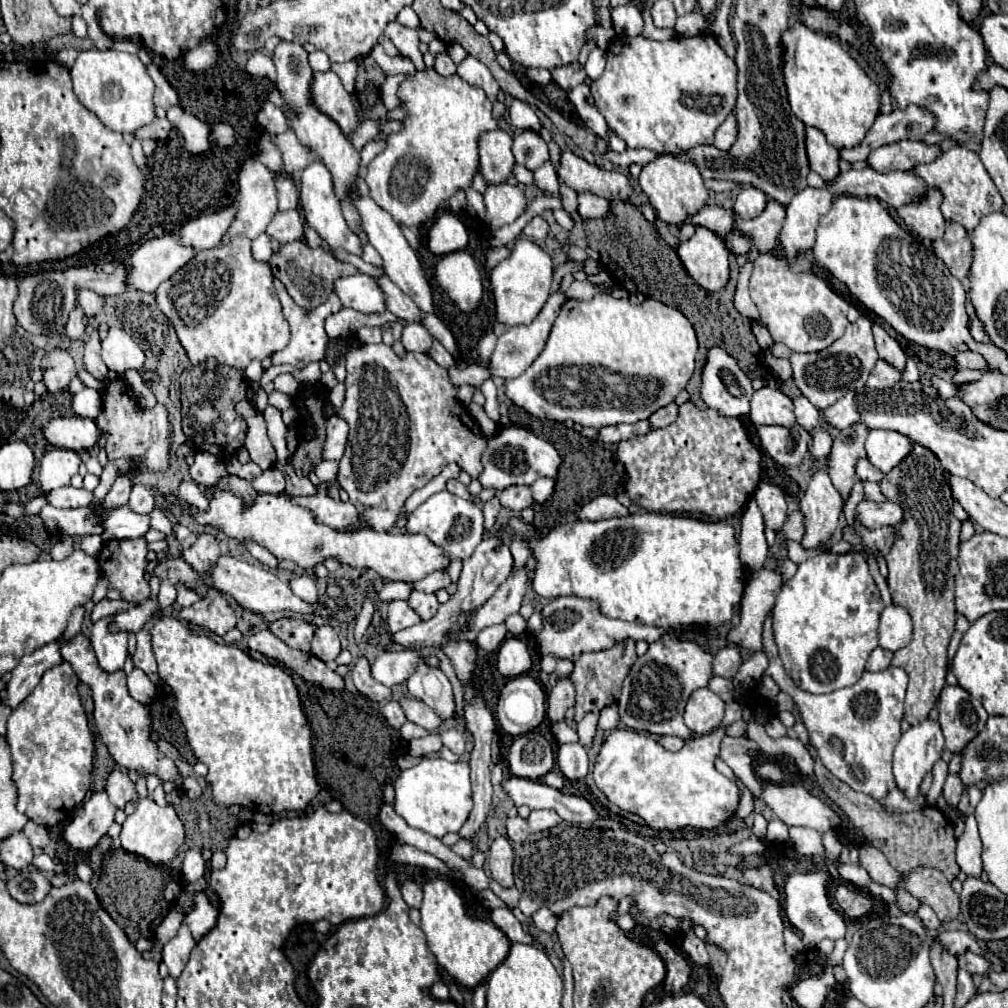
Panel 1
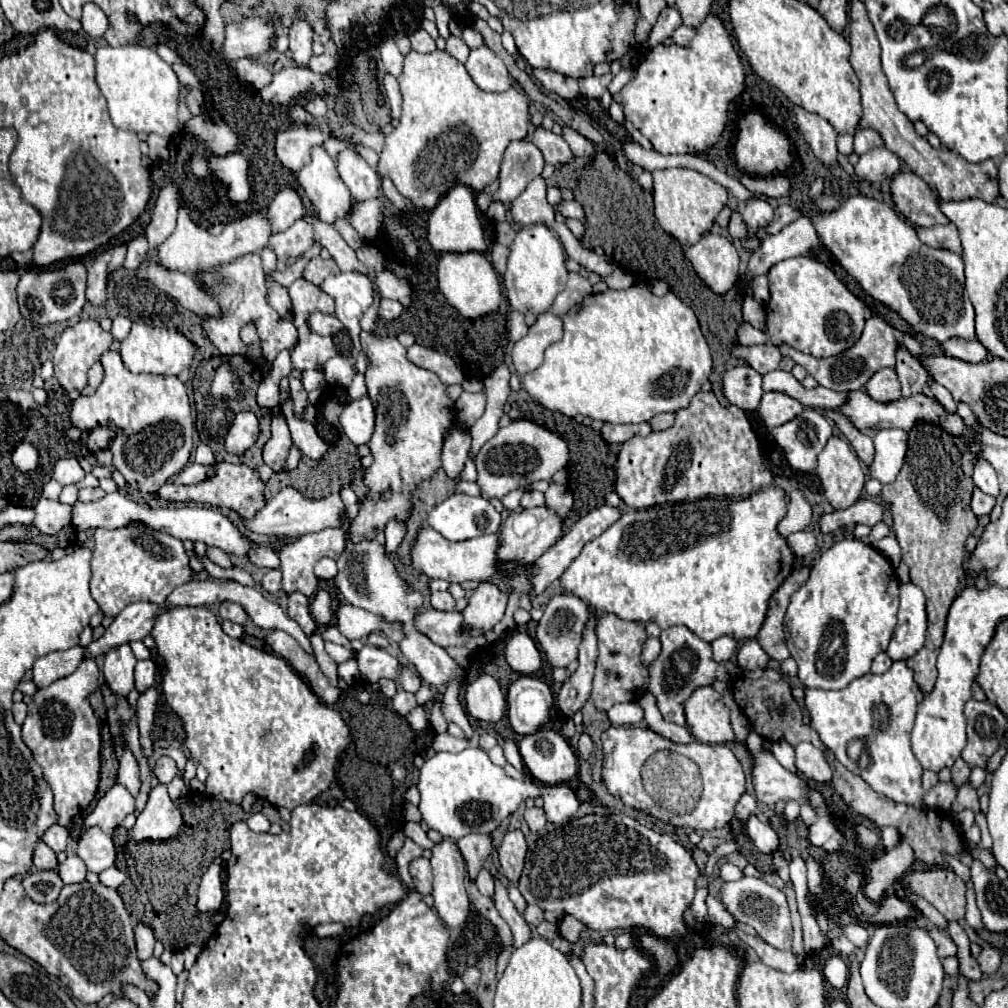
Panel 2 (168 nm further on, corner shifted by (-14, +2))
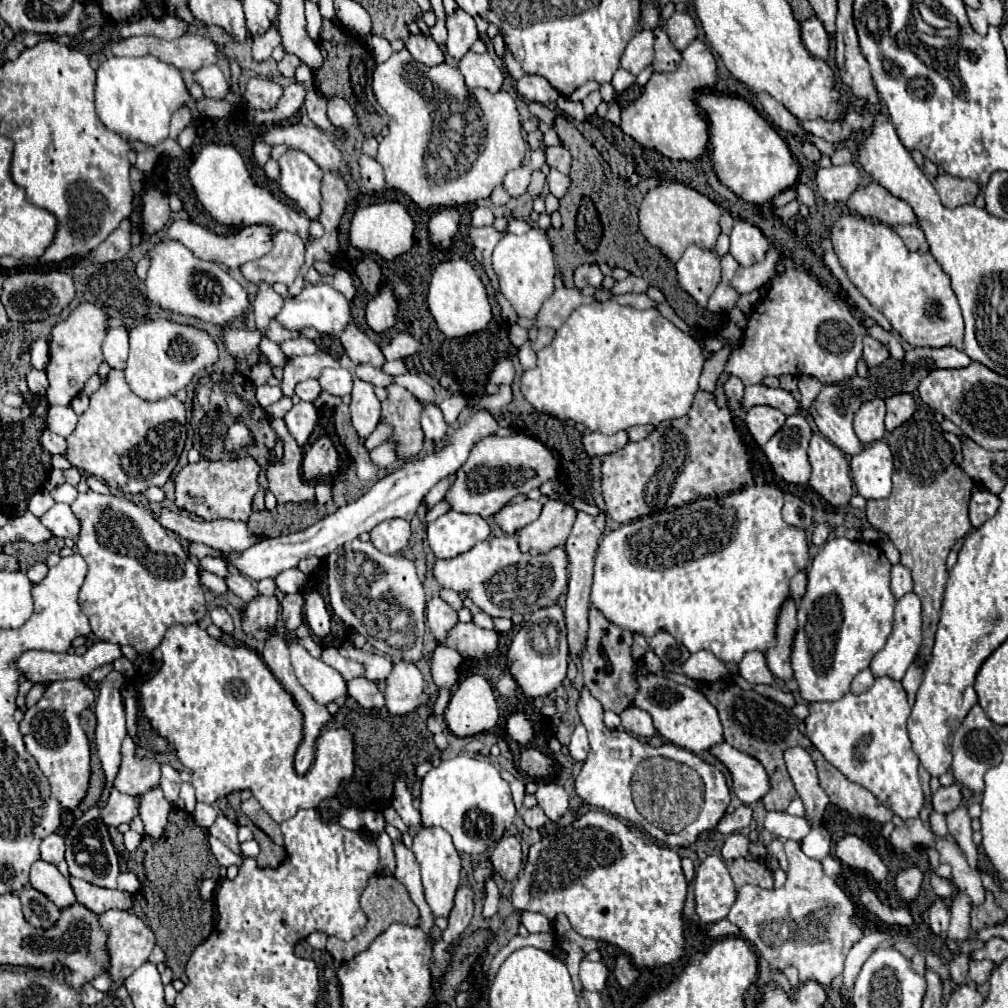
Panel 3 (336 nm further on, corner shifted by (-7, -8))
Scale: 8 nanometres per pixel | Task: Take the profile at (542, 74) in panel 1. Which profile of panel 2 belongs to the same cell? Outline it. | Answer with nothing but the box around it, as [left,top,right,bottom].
[533,70,579,100]

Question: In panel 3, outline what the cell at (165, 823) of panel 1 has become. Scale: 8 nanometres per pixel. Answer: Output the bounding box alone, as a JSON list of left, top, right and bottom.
[140,788,172,838]

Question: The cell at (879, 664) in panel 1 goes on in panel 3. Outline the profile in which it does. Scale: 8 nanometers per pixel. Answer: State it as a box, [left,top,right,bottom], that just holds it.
[852,668,874,694]

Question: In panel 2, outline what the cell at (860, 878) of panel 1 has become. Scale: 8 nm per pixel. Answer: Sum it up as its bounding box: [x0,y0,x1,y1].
[865,842,915,902]

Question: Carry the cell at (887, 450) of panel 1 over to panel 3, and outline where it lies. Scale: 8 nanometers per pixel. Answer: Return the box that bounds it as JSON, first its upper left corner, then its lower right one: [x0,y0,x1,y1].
[850,440,892,500]

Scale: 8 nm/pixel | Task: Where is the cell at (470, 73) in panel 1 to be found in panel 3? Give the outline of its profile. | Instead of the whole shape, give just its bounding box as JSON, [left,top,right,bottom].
[458,50,502,92]

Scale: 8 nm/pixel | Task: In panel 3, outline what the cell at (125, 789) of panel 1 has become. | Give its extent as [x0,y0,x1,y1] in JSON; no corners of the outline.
[114,750,160,796]

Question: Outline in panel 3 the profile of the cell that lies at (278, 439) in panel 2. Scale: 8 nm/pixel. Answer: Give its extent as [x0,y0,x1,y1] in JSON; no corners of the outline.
[268,420,314,504]

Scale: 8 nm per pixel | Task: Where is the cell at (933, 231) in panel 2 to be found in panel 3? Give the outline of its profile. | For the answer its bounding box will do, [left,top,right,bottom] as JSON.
[894,226,928,252]

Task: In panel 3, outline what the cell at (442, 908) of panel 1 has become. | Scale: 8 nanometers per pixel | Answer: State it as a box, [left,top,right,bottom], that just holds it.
[412,828,460,918]

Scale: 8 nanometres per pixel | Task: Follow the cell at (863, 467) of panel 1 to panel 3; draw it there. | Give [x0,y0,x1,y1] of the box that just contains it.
[808,346,972,456]

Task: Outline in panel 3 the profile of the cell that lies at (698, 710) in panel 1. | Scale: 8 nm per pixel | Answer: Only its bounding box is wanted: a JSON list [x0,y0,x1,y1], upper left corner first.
[634,674,724,754]

